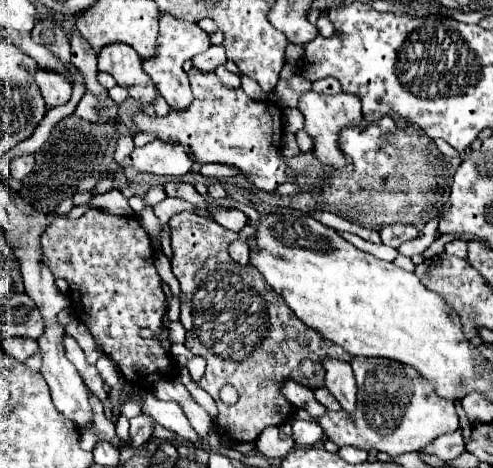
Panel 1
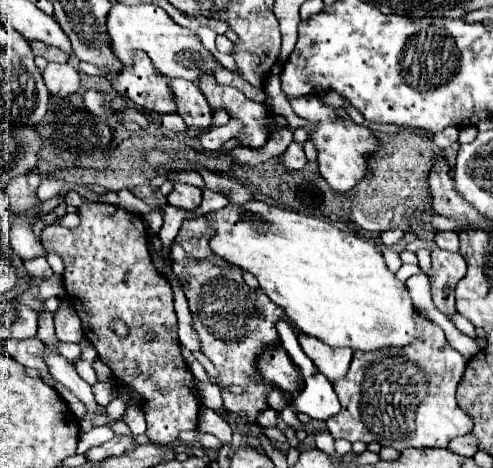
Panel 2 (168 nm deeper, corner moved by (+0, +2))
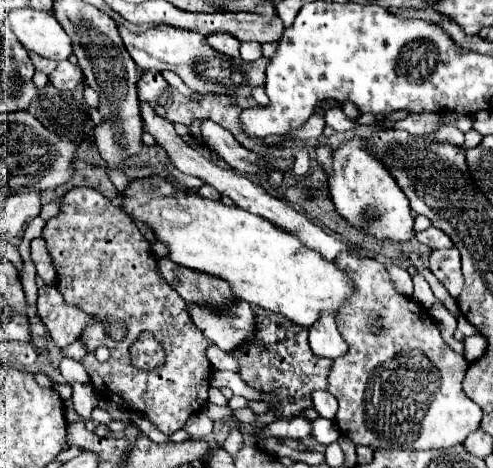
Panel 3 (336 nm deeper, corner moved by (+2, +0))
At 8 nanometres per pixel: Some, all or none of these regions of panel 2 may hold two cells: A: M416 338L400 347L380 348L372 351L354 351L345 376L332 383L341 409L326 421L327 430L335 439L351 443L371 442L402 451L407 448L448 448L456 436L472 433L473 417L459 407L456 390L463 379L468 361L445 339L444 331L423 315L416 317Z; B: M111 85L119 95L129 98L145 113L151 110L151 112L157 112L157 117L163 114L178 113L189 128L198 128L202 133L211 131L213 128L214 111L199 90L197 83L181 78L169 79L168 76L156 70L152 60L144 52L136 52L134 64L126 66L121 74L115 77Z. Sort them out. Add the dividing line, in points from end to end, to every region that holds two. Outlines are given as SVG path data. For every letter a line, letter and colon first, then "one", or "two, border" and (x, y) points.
A: one
B: two, border (170, 79), (168, 85), (174, 93), (178, 112)

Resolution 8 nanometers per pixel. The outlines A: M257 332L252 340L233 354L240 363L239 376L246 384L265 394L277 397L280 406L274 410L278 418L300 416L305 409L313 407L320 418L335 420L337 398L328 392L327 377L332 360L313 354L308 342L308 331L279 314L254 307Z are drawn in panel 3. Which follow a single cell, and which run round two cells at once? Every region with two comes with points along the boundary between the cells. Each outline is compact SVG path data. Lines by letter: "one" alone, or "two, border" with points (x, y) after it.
A: two, border (327, 391), (316, 389), (310, 395), (312, 406)

